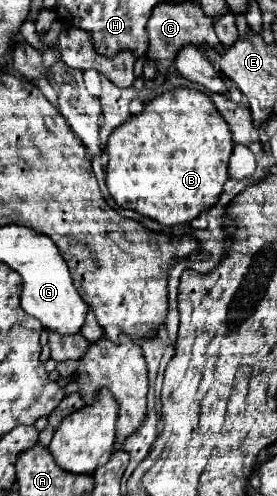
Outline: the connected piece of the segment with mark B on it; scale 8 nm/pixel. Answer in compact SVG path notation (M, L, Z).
M176 88L156 96L144 106L138 116L118 126L108 140L106 152L110 156L106 166L106 184L110 196L120 208L130 208L146 218L152 218L164 226L186 224L200 216L204 210L218 204L224 182L228 180L228 160L234 148L234 140L226 120L214 110L210 98L192 88Z

